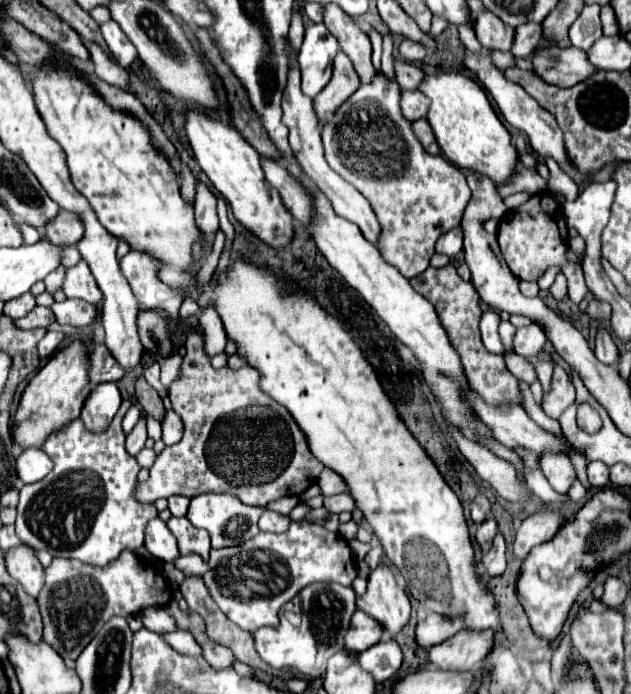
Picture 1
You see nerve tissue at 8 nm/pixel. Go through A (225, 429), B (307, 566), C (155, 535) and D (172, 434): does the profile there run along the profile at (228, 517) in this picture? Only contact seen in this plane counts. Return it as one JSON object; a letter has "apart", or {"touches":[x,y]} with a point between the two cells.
{"A":{"touches":[230,494]},"B":{"touches":[236,545]},"C":"apart","D":"apart"}

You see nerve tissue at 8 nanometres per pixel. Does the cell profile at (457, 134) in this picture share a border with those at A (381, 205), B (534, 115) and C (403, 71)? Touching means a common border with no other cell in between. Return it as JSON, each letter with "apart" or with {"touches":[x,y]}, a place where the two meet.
{"A":{"touches":[452,162]},"B":{"touches":[481,86]},"C":{"touches":[419,80]}}

